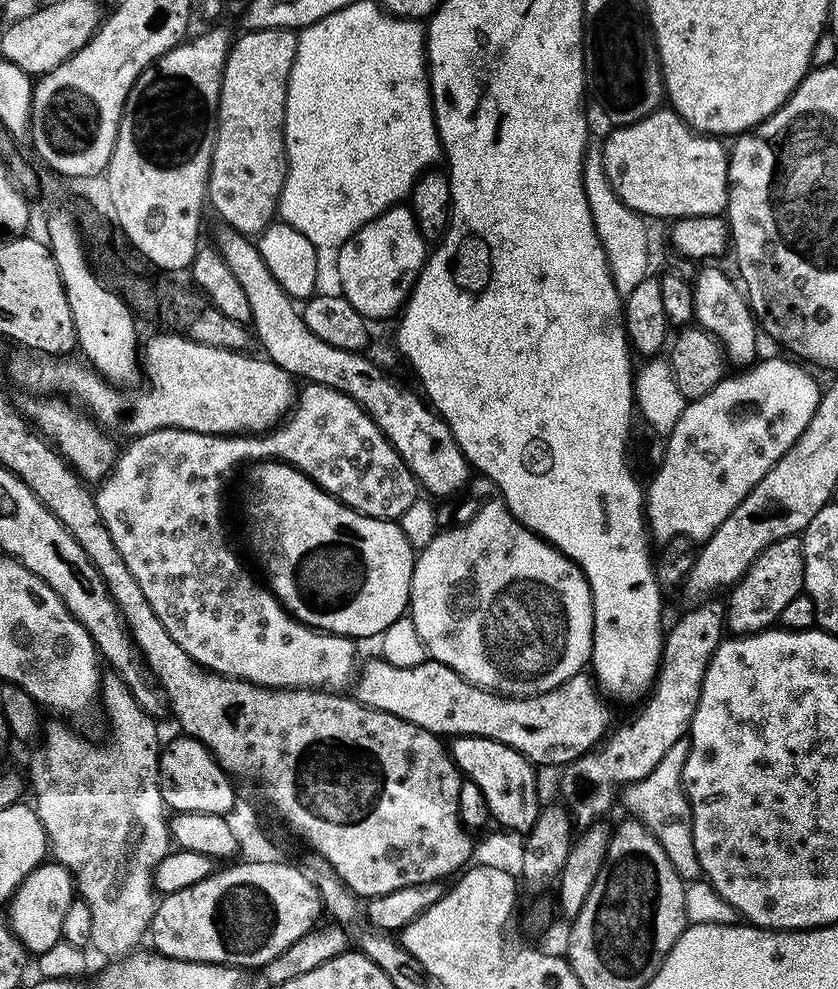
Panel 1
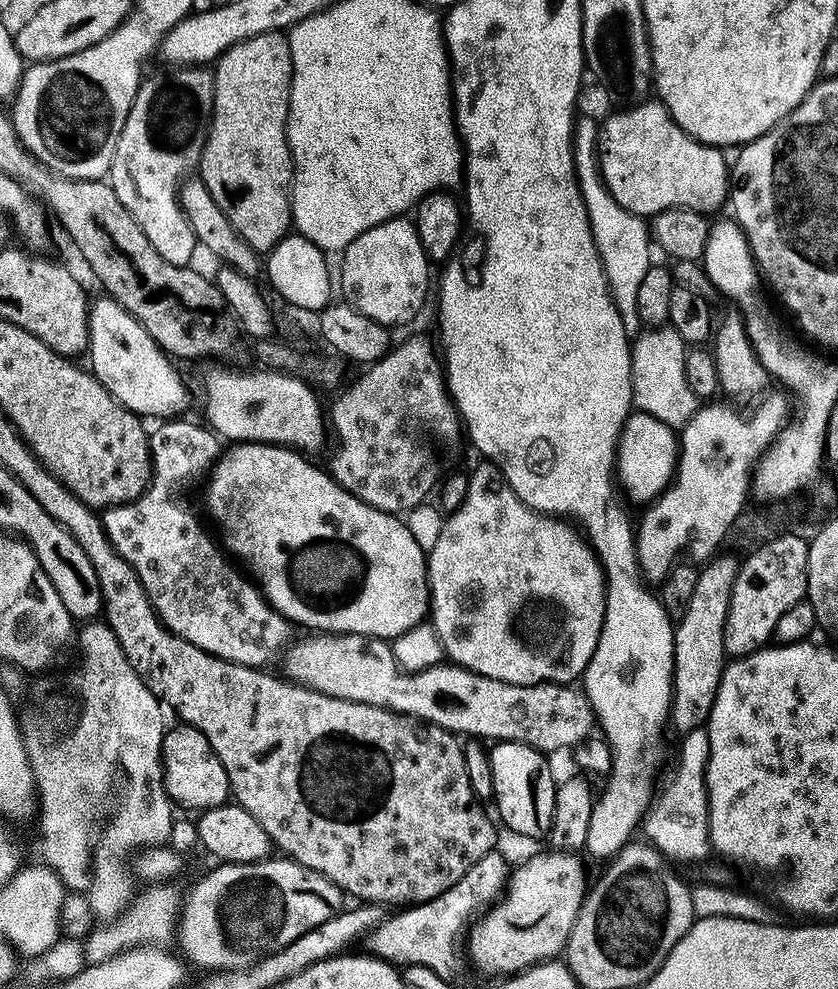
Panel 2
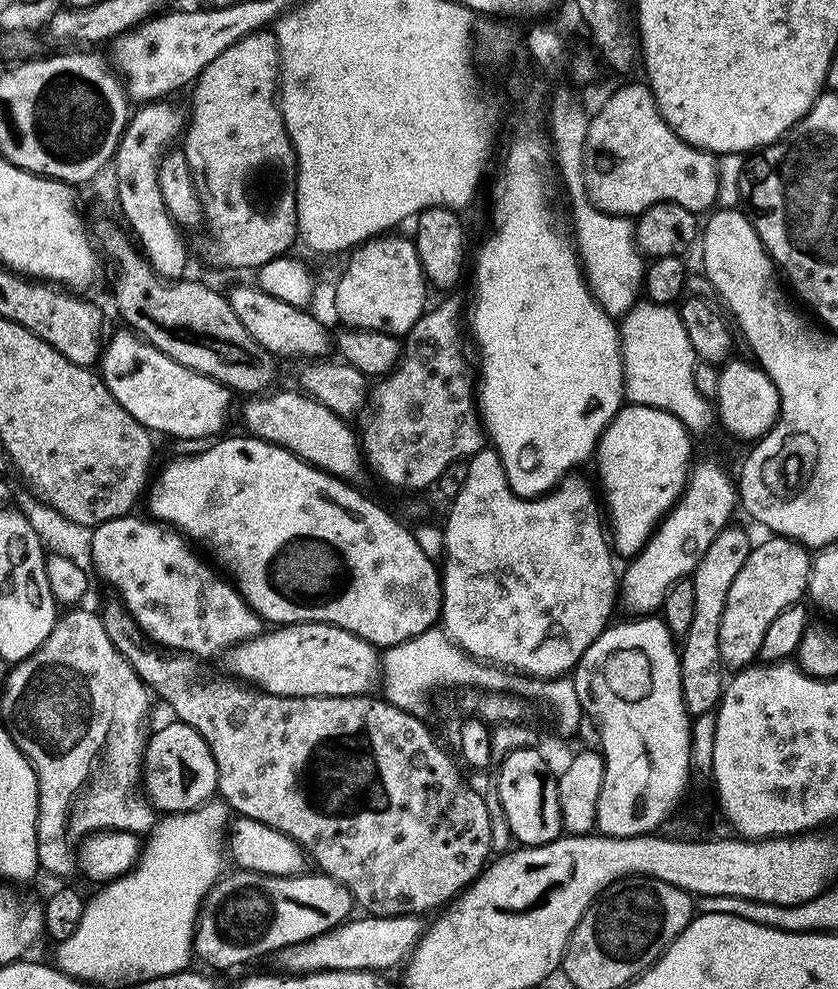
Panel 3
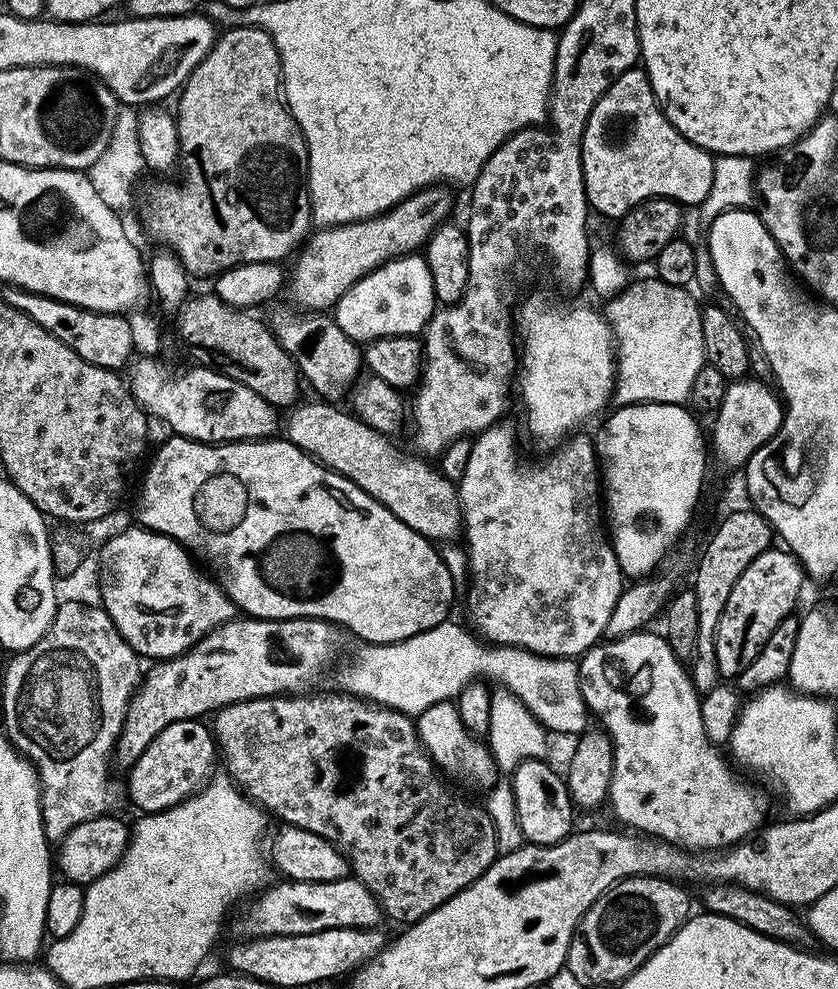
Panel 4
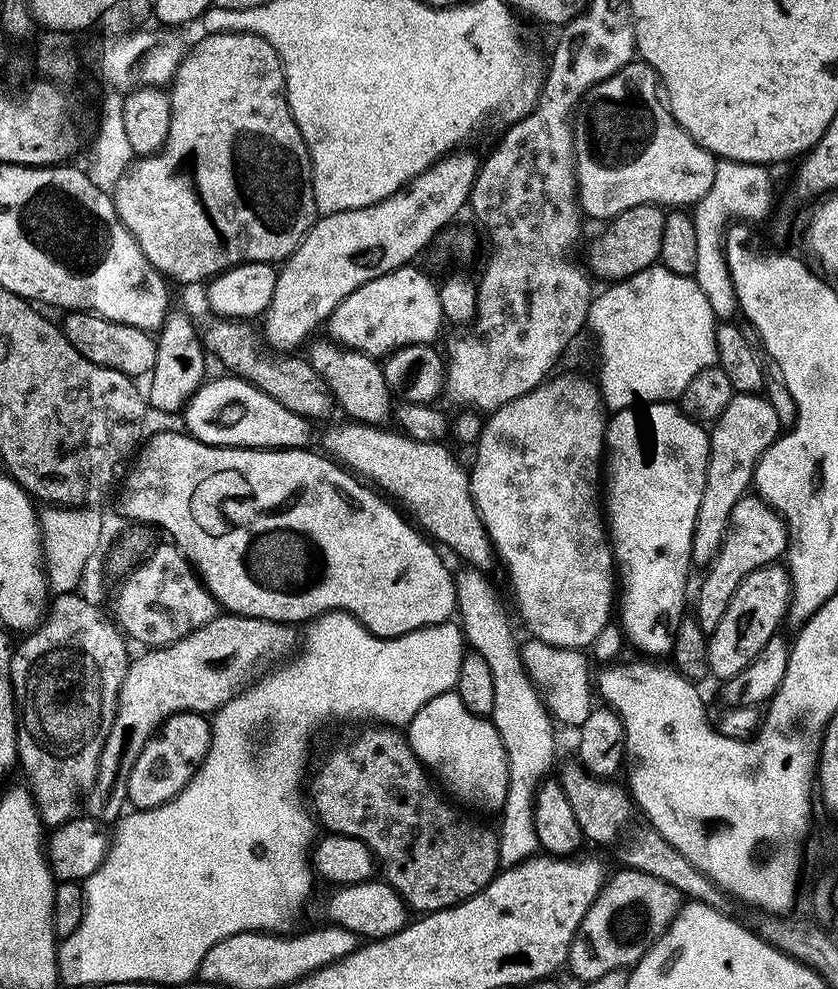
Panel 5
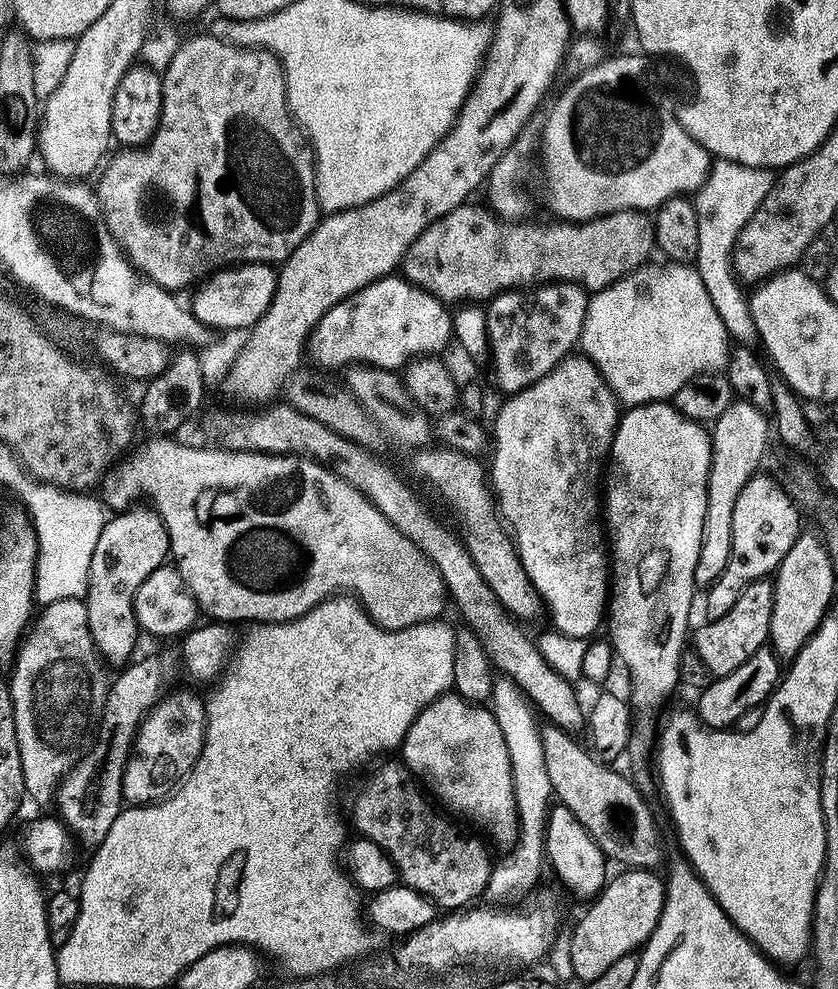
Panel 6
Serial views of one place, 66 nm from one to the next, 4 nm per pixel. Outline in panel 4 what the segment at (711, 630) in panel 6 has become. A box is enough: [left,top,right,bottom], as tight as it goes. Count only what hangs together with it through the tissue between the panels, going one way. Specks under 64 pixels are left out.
[714,546,804,678]

